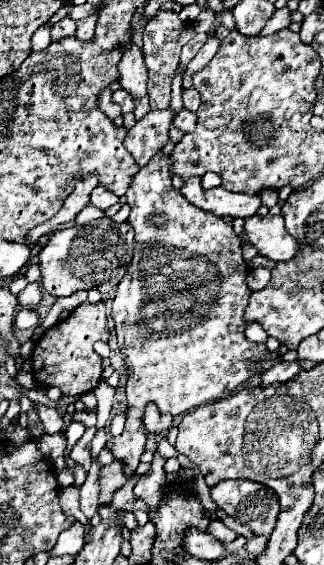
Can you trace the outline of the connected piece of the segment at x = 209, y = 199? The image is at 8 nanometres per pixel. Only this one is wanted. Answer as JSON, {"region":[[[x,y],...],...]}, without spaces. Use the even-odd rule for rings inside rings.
{"region":[[[191,177],[183,181],[181,187],[183,197],[197,205],[199,209],[211,211],[217,217],[229,215],[229,217],[251,217],[257,213],[261,207],[261,197],[259,195],[245,195],[245,193],[231,193],[225,191],[223,187],[217,189],[203,189],[201,187],[201,177]]]}

